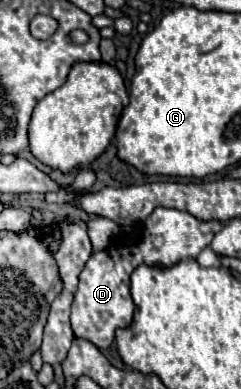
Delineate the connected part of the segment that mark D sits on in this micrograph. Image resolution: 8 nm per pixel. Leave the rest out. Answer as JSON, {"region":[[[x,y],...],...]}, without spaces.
{"region":[[[156,207],[140,227],[140,239],[120,239],[118,243],[94,251],[80,273],[80,283],[72,303],[72,331],[76,337],[88,339],[98,349],[108,349],[114,333],[120,327],[130,327],[134,315],[134,301],[130,295],[130,275],[136,267],[148,265],[168,269],[186,259],[196,259],[198,253],[210,245],[212,237],[224,227],[222,221],[202,221],[186,211]]]}

